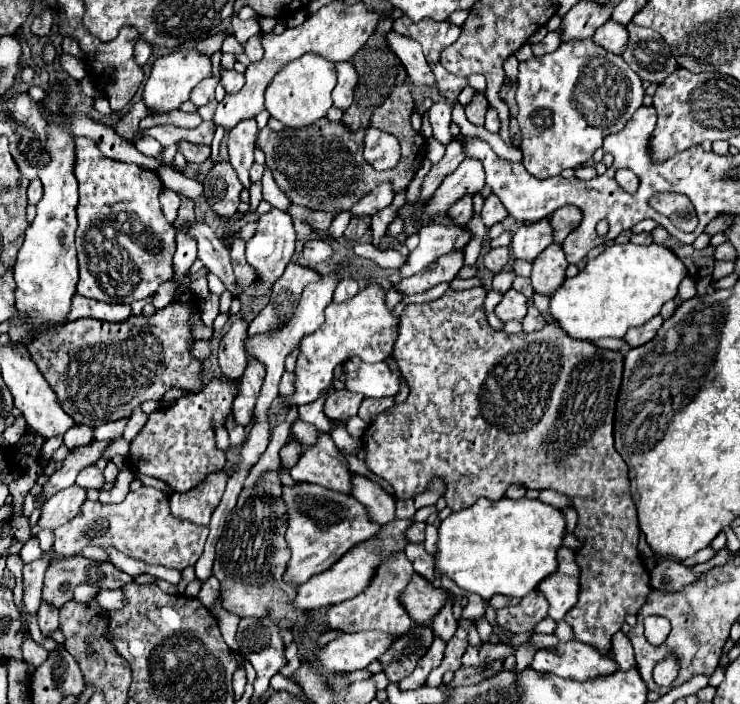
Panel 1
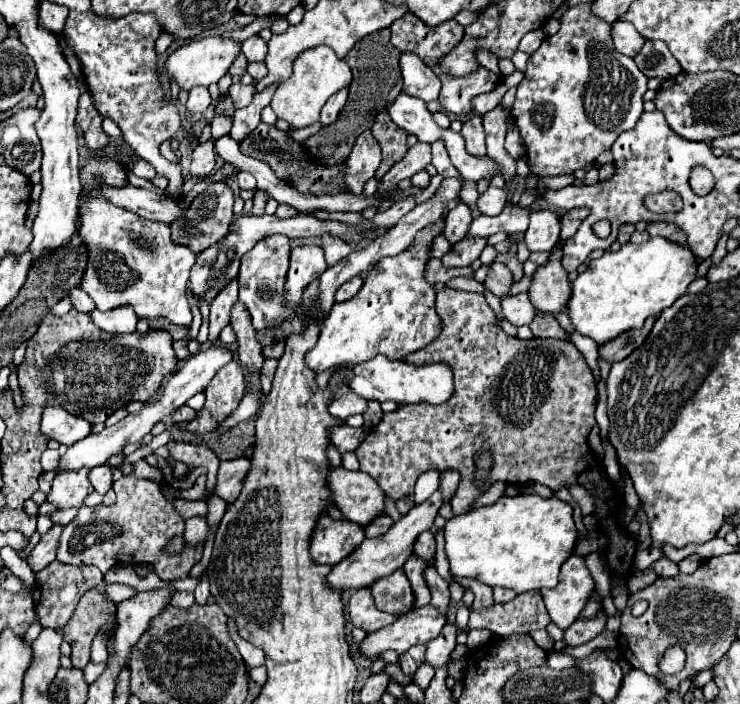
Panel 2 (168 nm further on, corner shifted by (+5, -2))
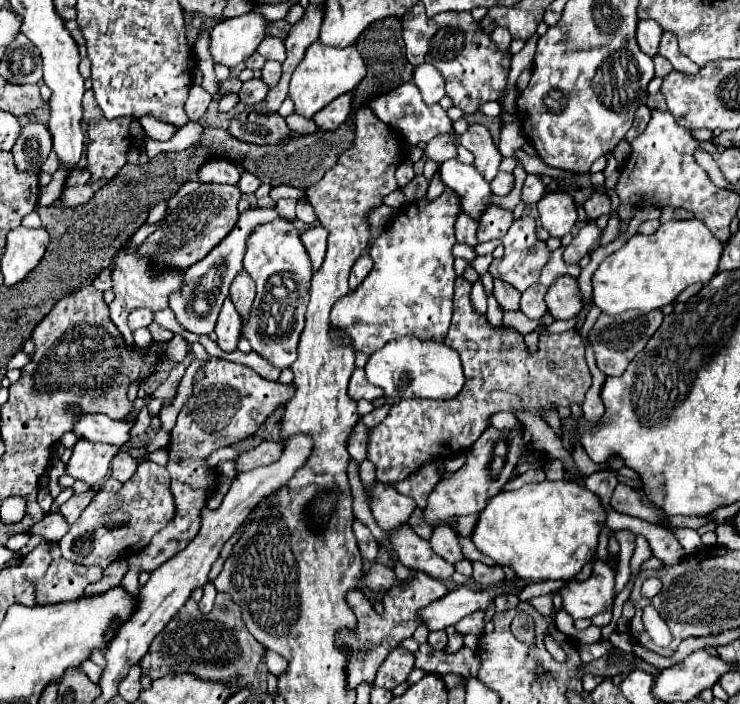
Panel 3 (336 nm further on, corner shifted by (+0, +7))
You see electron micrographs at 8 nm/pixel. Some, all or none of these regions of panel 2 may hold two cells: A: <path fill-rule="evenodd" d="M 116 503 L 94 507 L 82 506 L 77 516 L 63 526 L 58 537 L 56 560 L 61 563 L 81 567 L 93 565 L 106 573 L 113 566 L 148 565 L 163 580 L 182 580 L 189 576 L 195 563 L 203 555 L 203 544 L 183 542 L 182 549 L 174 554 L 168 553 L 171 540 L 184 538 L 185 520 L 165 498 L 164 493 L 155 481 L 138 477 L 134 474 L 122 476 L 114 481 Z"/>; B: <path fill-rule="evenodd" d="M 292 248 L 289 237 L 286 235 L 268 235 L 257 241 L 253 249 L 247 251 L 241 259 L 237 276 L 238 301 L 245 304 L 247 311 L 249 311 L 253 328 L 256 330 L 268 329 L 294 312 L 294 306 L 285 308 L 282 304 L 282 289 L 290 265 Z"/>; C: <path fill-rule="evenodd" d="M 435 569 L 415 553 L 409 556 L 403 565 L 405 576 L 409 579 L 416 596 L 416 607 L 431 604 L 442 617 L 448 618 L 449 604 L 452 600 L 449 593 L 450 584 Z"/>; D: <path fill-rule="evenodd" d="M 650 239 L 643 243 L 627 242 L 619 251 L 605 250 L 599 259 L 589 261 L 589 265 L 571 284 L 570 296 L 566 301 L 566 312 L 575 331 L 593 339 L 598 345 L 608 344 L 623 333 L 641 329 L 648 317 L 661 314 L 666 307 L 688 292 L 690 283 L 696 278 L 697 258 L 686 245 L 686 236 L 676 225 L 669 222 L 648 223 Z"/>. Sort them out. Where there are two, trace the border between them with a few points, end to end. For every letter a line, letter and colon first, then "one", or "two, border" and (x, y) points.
A: one
B: one
C: two, border (428, 566), (424, 569), (423, 576), (430, 591), (430, 603)
D: two, border (650, 237), (656, 235), (663, 236), (674, 243), (685, 244)

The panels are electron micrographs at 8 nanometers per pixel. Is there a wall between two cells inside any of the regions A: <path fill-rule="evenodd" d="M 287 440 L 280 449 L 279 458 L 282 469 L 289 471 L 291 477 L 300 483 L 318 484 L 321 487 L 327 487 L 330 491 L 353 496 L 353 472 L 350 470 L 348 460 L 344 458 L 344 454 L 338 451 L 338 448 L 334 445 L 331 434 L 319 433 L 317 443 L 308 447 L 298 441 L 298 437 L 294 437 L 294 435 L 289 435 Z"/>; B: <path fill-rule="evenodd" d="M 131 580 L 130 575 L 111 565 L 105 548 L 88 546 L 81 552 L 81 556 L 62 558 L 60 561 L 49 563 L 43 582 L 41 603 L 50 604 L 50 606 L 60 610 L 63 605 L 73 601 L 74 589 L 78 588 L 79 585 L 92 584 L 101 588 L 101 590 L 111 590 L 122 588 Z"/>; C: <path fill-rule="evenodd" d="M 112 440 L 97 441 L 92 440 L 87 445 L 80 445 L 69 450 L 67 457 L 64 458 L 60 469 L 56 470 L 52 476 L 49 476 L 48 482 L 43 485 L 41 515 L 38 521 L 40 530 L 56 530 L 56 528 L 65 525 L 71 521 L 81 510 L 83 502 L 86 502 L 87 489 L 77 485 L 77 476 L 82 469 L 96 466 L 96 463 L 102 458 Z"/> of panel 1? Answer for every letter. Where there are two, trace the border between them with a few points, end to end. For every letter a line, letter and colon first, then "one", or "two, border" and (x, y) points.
A: two, border (306, 447), (298, 457), (297, 462), (288, 470)
B: two, border (81, 556), (95, 559), (108, 562)
C: two, border (75, 483), (58, 490), (44, 500)

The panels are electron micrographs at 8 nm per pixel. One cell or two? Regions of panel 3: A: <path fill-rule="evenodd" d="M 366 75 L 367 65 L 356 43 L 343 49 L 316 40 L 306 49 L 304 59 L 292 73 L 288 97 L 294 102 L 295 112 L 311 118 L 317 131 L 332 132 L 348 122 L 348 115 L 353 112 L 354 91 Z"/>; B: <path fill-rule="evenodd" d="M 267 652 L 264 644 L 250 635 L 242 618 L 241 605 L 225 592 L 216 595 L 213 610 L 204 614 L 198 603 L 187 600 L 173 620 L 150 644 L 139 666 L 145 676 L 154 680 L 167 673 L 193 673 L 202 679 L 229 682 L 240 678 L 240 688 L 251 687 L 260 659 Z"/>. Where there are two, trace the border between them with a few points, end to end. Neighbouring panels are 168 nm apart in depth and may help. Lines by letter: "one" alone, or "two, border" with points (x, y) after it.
A: two, border (353, 93), (346, 92), (337, 95), (311, 118)
B: one

